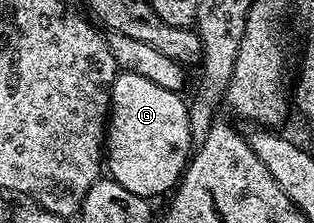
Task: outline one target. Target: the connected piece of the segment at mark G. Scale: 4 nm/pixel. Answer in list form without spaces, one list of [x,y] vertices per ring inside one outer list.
[[[119,71],[114,77],[114,84],[110,87],[110,111],[108,113],[108,131],[106,133],[106,143],[104,145],[104,164],[108,169],[109,179],[120,182],[120,186],[124,186],[124,190],[132,190],[132,194],[144,196],[147,198],[155,198],[161,192],[169,193],[171,189],[177,185],[182,179],[183,173],[186,171],[188,161],[192,156],[192,145],[190,142],[190,110],[187,101],[181,100],[182,96],[172,90],[166,90],[163,86],[158,86],[155,82],[150,82],[148,78],[142,77],[140,74]]]

